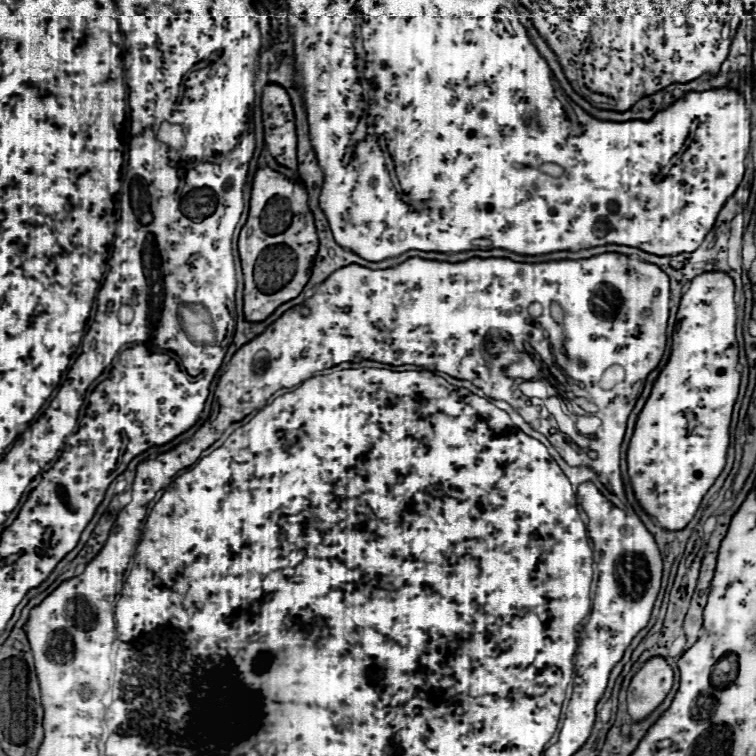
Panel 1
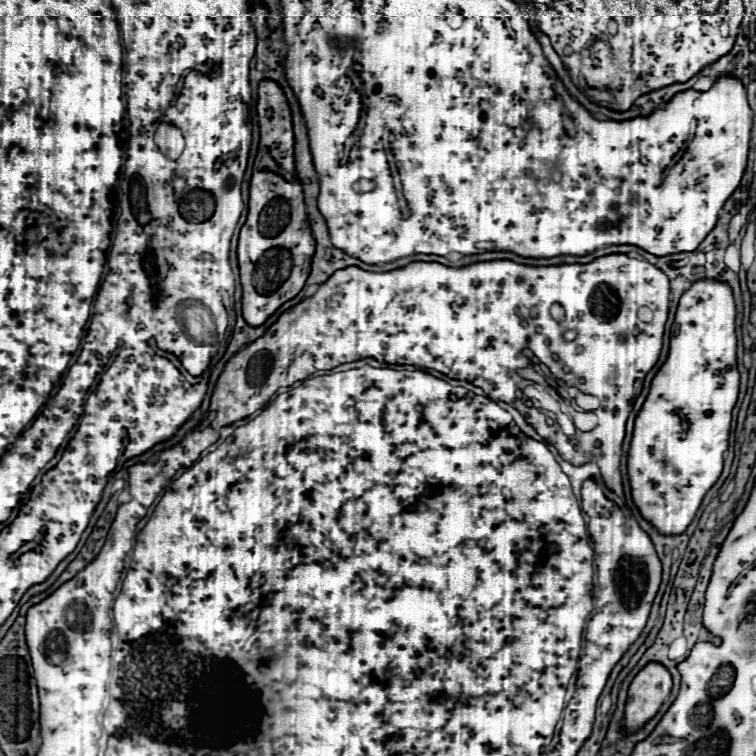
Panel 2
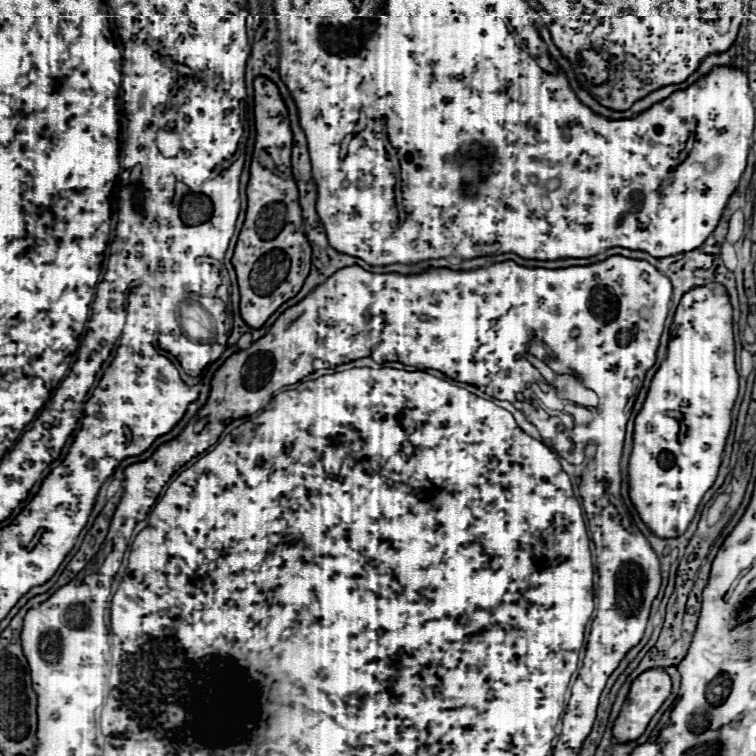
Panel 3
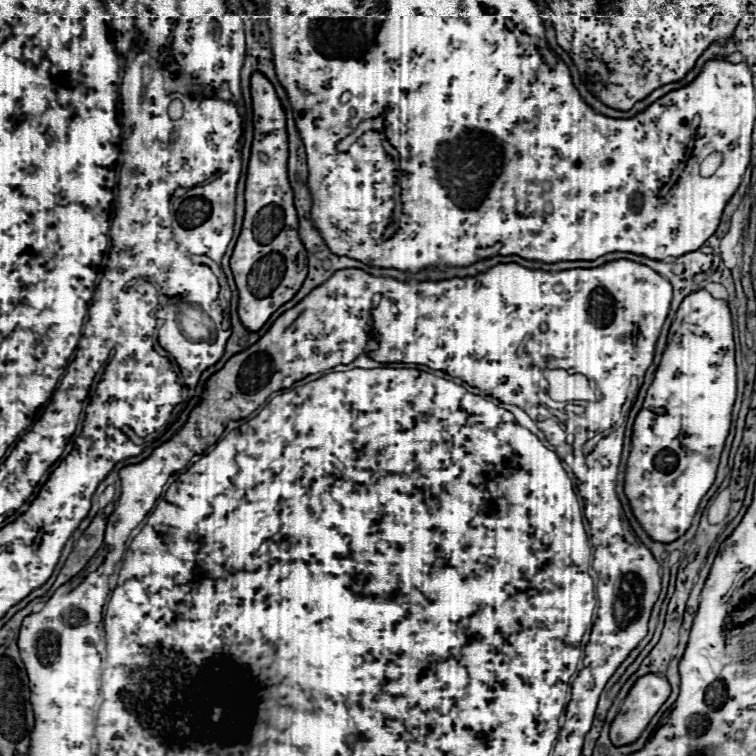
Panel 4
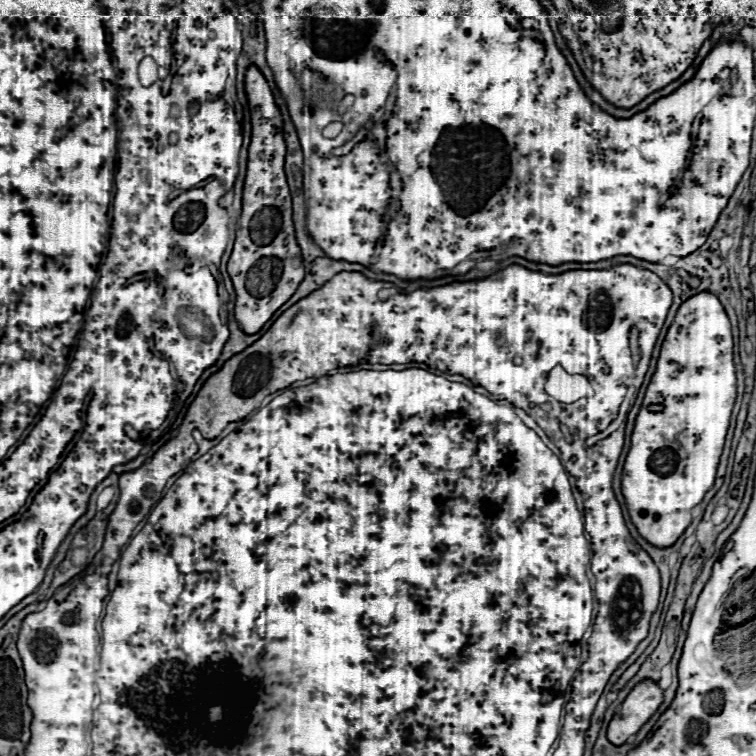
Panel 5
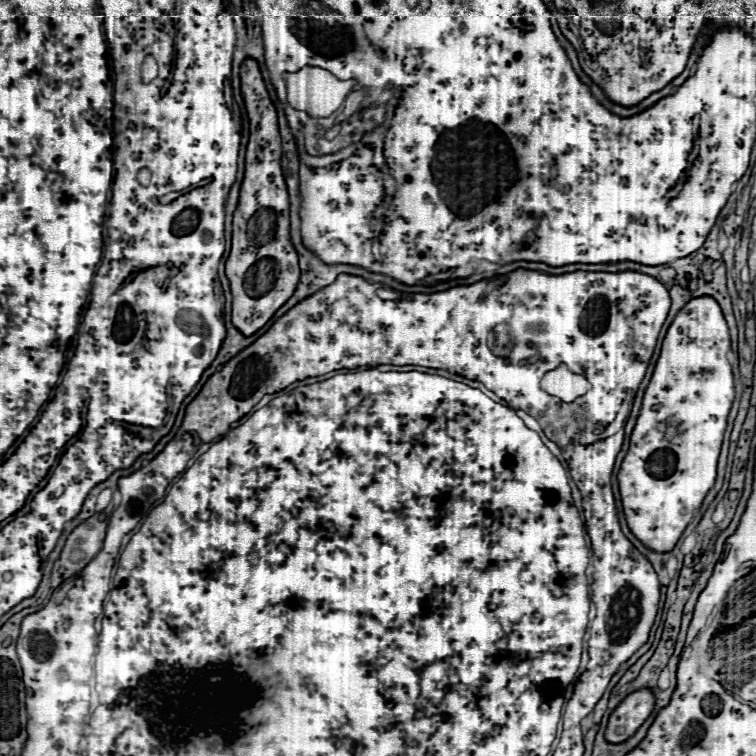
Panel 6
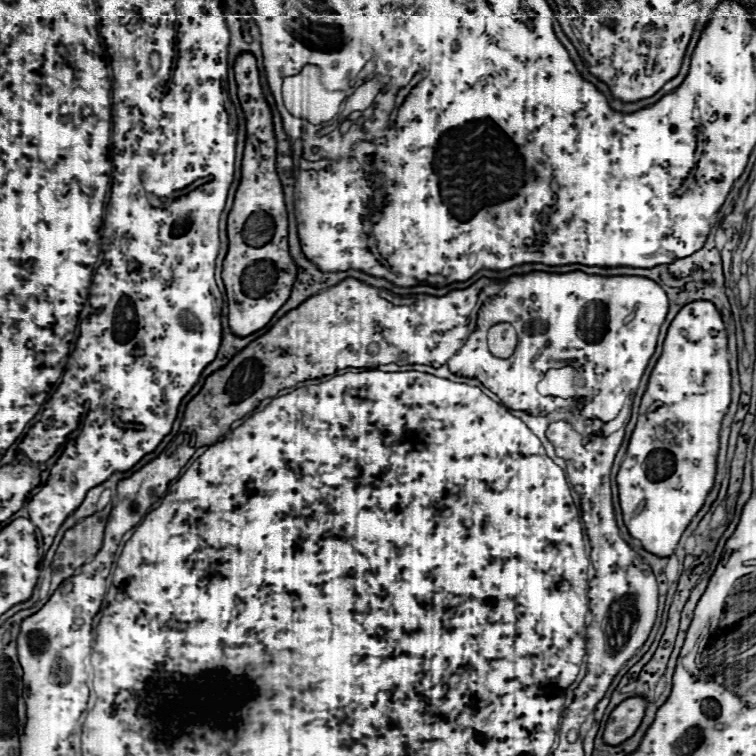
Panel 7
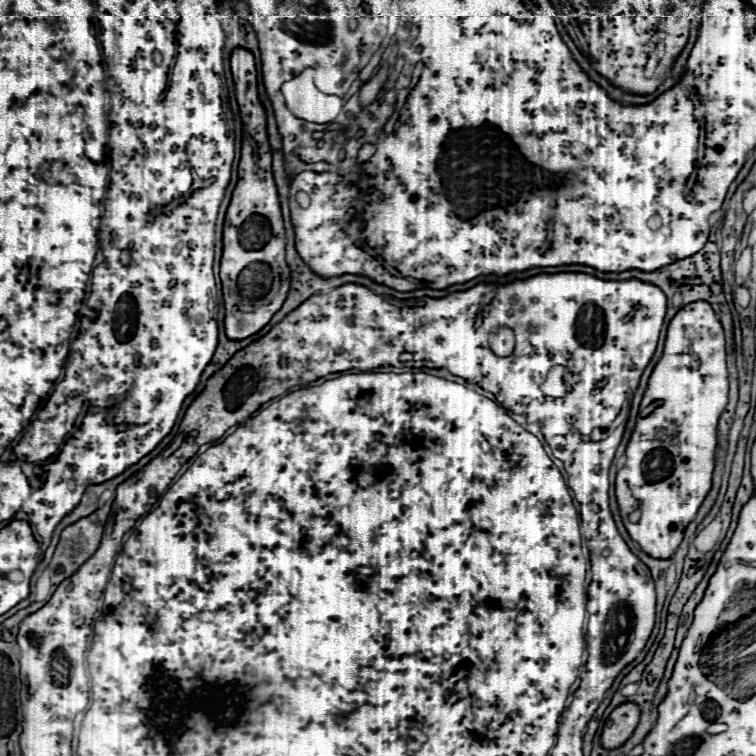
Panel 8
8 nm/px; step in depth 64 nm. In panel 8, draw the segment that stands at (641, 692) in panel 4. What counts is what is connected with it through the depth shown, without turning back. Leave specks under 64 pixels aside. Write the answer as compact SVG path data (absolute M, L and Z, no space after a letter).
M632 702L620 704L606 720L602 728L602 746L604 748L620 748L632 734L640 720L640 708Z

